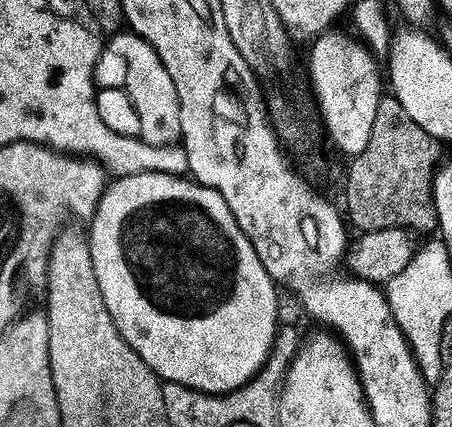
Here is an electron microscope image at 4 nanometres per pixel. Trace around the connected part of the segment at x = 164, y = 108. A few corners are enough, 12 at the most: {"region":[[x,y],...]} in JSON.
{"region":[[116,32],[124,90],[151,146],[180,138],[174,80],[137,34]]}

